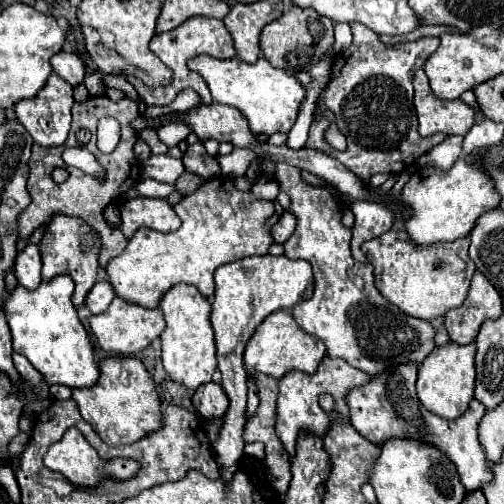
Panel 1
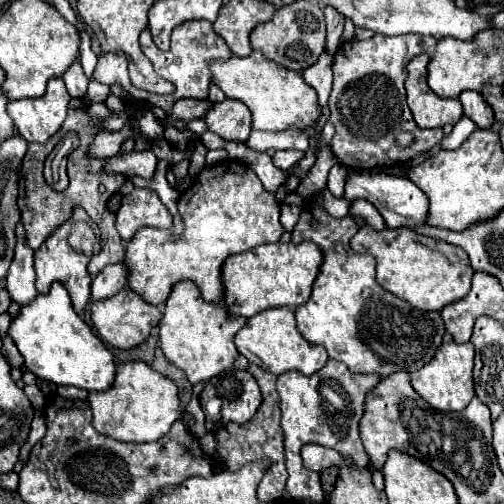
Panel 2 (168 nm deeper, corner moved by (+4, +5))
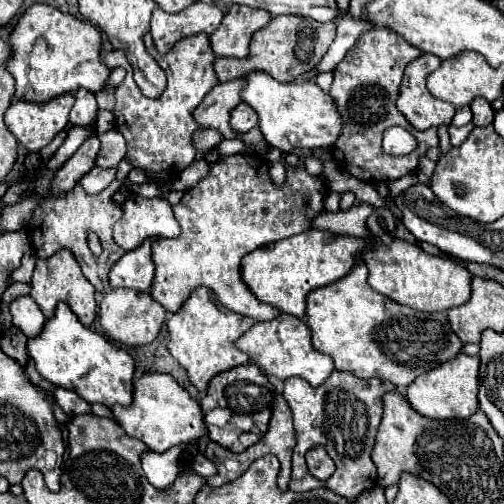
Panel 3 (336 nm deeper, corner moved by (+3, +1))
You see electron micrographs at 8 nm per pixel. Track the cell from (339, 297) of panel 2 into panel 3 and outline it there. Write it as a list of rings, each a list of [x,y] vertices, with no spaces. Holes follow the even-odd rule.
[[[356,261],[348,275],[342,279],[314,289],[306,297],[306,323],[312,333],[312,345],[334,359],[336,369],[350,371],[356,377],[370,379],[370,377],[382,377],[388,379],[396,387],[408,387],[418,375],[426,373],[426,369],[434,369],[436,365],[442,365],[458,355],[462,341],[454,335],[450,329],[450,323],[446,319],[446,313],[422,313],[412,307],[404,307],[382,293],[374,291],[368,285],[368,269],[366,263]]]

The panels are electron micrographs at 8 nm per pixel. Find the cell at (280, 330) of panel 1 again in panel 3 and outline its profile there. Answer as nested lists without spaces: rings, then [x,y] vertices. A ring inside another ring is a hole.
[[[280,313],[278,317],[252,325],[238,341],[236,347],[240,351],[246,351],[250,361],[266,373],[266,377],[276,377],[280,381],[286,381],[288,377],[302,377],[312,387],[318,387],[330,373],[334,371],[334,363],[330,355],[322,355],[312,347],[310,341],[310,329],[304,319],[298,319],[290,313]]]

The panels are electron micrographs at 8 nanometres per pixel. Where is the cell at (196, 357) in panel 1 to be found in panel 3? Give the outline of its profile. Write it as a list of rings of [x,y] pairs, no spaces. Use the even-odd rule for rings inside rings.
[[[208,287],[194,289],[190,297],[184,301],[184,305],[168,319],[166,325],[170,335],[168,351],[186,369],[190,383],[196,385],[198,391],[206,391],[210,379],[218,373],[250,361],[246,353],[234,347],[234,341],[254,325],[254,319],[222,307]]]

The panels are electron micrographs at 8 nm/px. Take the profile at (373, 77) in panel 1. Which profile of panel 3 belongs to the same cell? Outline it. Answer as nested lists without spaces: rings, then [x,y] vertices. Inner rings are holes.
[[[378,27],[378,29],[370,29],[370,33],[362,33],[362,37],[356,41],[354,49],[350,49],[346,53],[346,57],[334,69],[334,83],[332,83],[330,95],[342,117],[342,133],[332,147],[332,155],[336,161],[340,161],[338,165],[346,173],[354,175],[360,181],[374,183],[374,181],[400,179],[400,177],[416,171],[418,159],[420,159],[420,155],[424,155],[428,151],[428,147],[434,147],[440,143],[437,128],[416,131],[414,127],[408,125],[406,117],[402,117],[402,113],[396,107],[404,69],[420,53],[422,51],[418,47],[410,45],[400,35],[392,33],[390,29]],[[392,125],[400,125],[406,131],[410,131],[420,143],[418,151],[404,155],[404,157],[386,155],[382,151],[380,143],[382,143],[384,129],[388,129]]]

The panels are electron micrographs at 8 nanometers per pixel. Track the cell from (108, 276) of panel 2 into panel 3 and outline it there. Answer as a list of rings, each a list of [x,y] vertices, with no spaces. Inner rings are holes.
[[[150,241],[142,247],[124,253],[122,259],[112,267],[108,275],[110,289],[126,287],[136,291],[150,291],[150,281],[154,277],[154,263],[150,259]]]

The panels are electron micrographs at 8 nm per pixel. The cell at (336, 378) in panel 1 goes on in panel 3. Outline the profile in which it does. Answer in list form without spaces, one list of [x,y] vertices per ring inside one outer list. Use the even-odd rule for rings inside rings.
[[[334,371],[322,385],[310,387],[308,381],[300,377],[290,377],[284,381],[284,399],[288,401],[294,415],[294,431],[296,431],[296,447],[292,453],[292,491],[310,491],[318,487],[328,487],[334,493],[354,499],[364,489],[376,487],[376,465],[370,459],[370,451],[374,447],[374,435],[382,417],[382,395],[394,389],[390,381],[382,381],[378,377],[358,379],[348,371]],[[322,445],[332,461],[336,463],[336,471],[328,481],[318,481],[310,477],[304,461],[304,453],[310,447]]]

